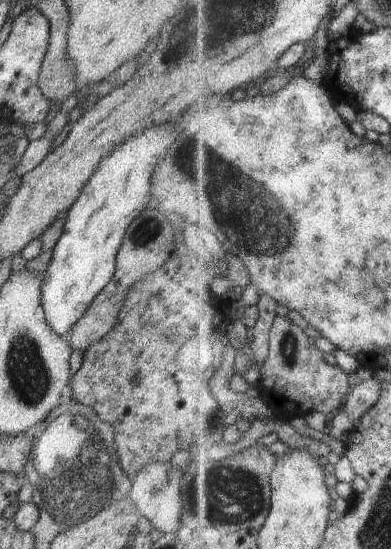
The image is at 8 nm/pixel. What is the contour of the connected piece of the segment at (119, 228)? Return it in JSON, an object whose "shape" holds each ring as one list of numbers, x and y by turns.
{"shape":[[173,125,151,127,127,137,123,145,99,161,99,167,68,210,63,233,53,249,51,263,43,272,41,287,45,321,57,335,69,335,73,325,89,309,91,301,115,275,116,257,125,232,149,205,151,171,173,141]]}

